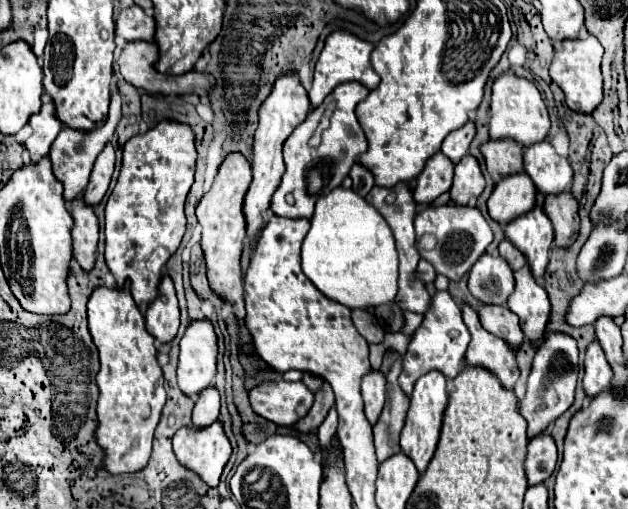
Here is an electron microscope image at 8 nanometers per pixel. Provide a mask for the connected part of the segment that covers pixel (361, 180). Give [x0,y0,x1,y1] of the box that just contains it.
[349,163,375,197]

